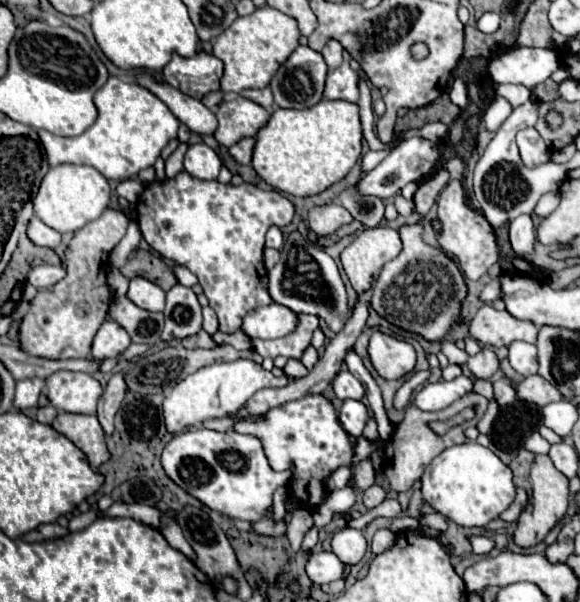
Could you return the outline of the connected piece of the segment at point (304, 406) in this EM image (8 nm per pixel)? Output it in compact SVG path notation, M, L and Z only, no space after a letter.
M305 396L301 400L287 402L279 408L273 408L265 414L265 420L259 422L239 422L235 424L237 432L253 434L263 442L265 454L273 470L285 470L289 464L295 464L295 476L291 480L291 496L303 504L303 508L313 510L325 498L325 478L343 464L349 464L349 438L343 426L337 420L335 408L331 402L321 396Z

